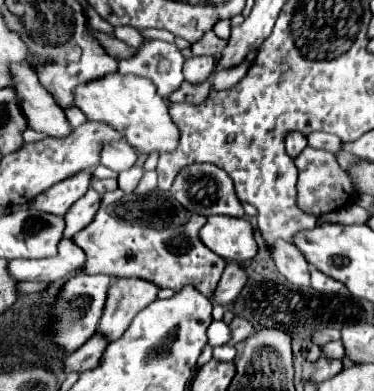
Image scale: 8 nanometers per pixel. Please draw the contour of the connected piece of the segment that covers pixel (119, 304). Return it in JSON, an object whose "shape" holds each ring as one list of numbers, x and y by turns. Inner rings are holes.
{"shape":[[113,278,99,330,109,340,117,340,129,328,131,320,157,300,157,292,159,288,143,278]]}

